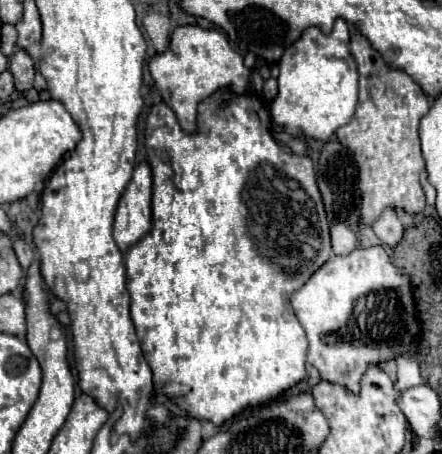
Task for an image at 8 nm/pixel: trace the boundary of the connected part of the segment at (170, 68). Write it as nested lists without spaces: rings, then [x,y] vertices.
[[[181,26],[171,36],[171,46],[167,52],[153,56],[149,62],[149,72],[155,80],[163,102],[175,112],[181,130],[193,134],[197,130],[197,104],[219,90],[231,94],[245,94],[249,88],[249,68],[245,68],[243,58],[229,46],[225,34],[217,28],[201,26]]]

